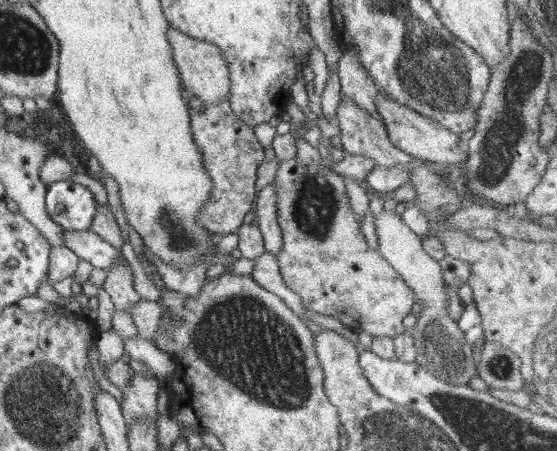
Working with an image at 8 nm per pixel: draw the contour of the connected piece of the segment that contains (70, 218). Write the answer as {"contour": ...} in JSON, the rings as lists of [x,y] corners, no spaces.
{"contour":[[[71,179],[47,185],[46,208],[63,231],[89,230],[97,213],[97,201],[88,187]]]}

